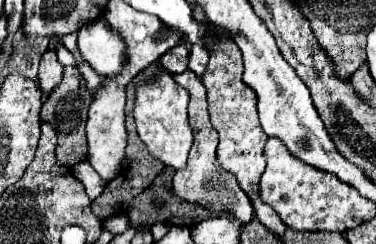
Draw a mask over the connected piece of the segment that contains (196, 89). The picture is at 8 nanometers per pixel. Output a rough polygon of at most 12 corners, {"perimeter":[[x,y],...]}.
{"perimeter":[[184,71],[174,81],[190,95],[194,145],[172,189],[210,211],[228,209],[242,223],[254,211],[236,177],[216,161],[202,81]]}

